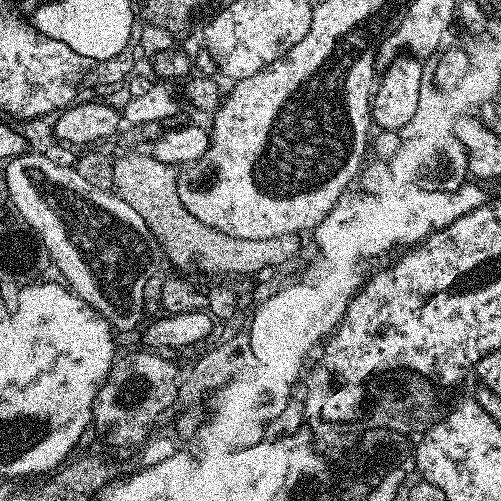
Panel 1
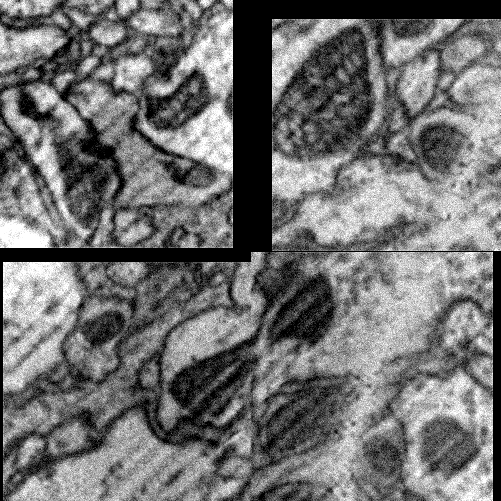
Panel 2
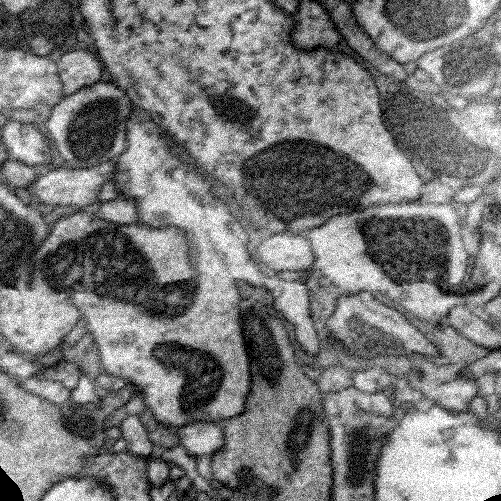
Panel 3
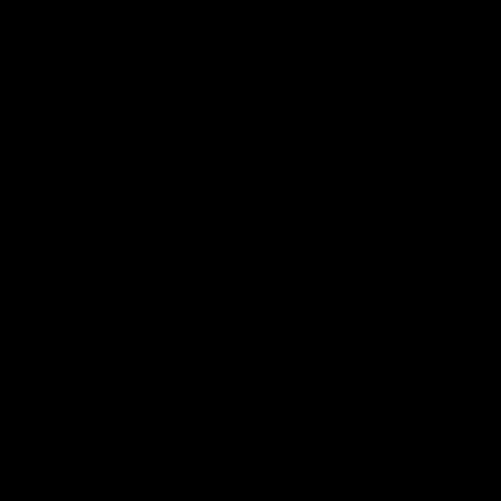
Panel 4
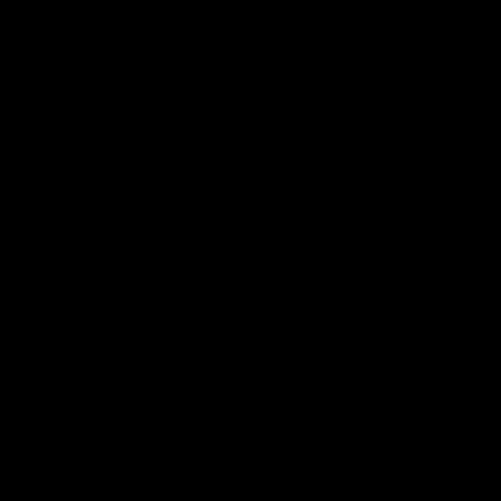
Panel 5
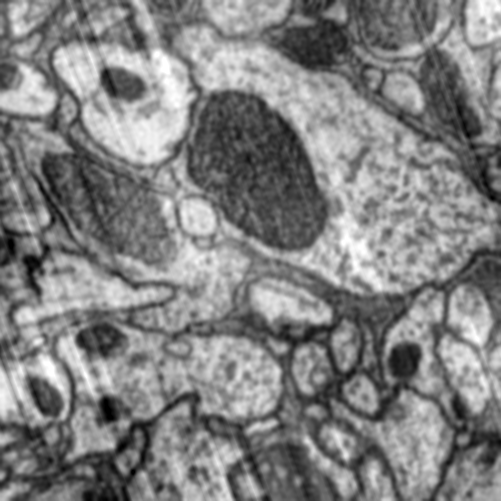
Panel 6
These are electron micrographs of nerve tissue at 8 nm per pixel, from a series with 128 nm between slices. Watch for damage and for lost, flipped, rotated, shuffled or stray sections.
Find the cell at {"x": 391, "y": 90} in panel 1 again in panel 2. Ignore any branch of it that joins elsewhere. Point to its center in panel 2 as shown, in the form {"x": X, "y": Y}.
{"x": 417, "y": 82}

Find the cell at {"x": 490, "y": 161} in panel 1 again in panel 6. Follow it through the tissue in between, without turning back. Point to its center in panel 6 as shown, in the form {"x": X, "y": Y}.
{"x": 469, "y": 314}

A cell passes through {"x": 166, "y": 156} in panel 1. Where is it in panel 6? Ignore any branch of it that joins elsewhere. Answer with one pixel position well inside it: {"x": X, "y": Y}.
{"x": 32, "y": 392}

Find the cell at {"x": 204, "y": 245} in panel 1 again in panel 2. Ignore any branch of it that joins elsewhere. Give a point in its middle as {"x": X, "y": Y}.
{"x": 148, "y": 176}

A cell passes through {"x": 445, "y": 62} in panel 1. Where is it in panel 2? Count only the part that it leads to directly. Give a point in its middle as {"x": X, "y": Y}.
{"x": 468, "y": 49}

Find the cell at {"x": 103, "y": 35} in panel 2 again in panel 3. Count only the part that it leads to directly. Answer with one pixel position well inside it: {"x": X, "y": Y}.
{"x": 159, "y": 470}

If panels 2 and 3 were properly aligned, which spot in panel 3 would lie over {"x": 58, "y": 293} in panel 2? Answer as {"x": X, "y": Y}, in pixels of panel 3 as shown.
{"x": 406, "y": 422}

